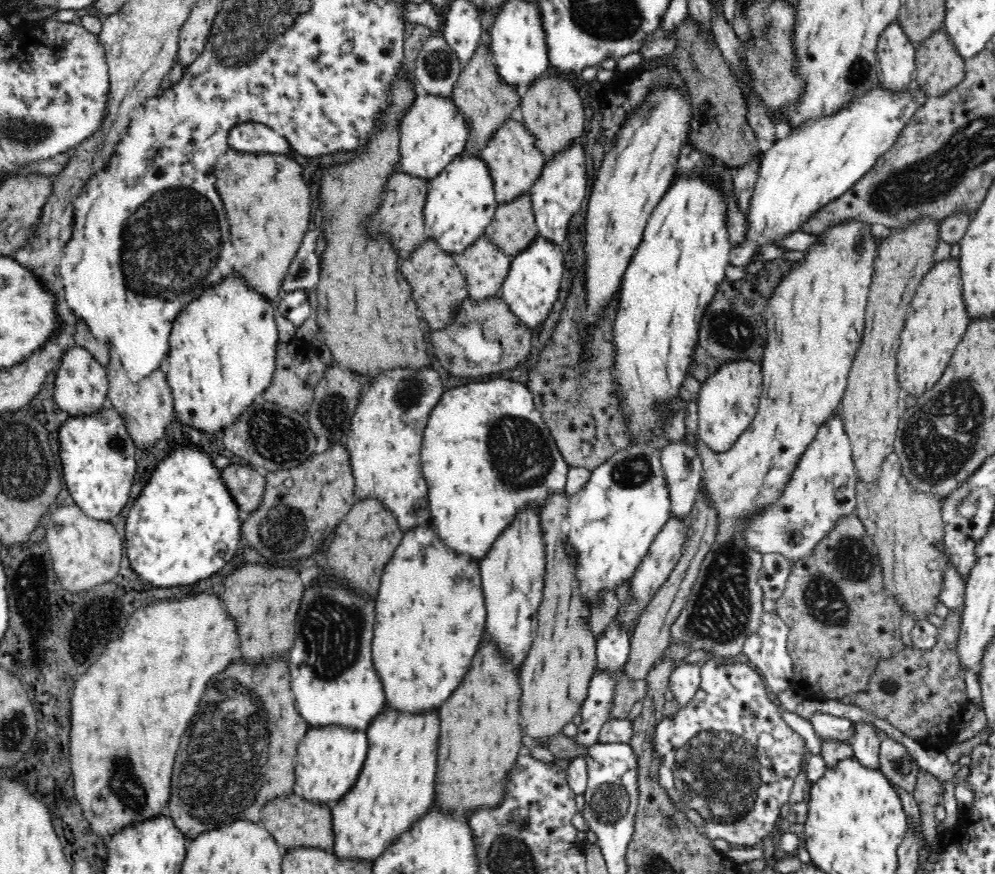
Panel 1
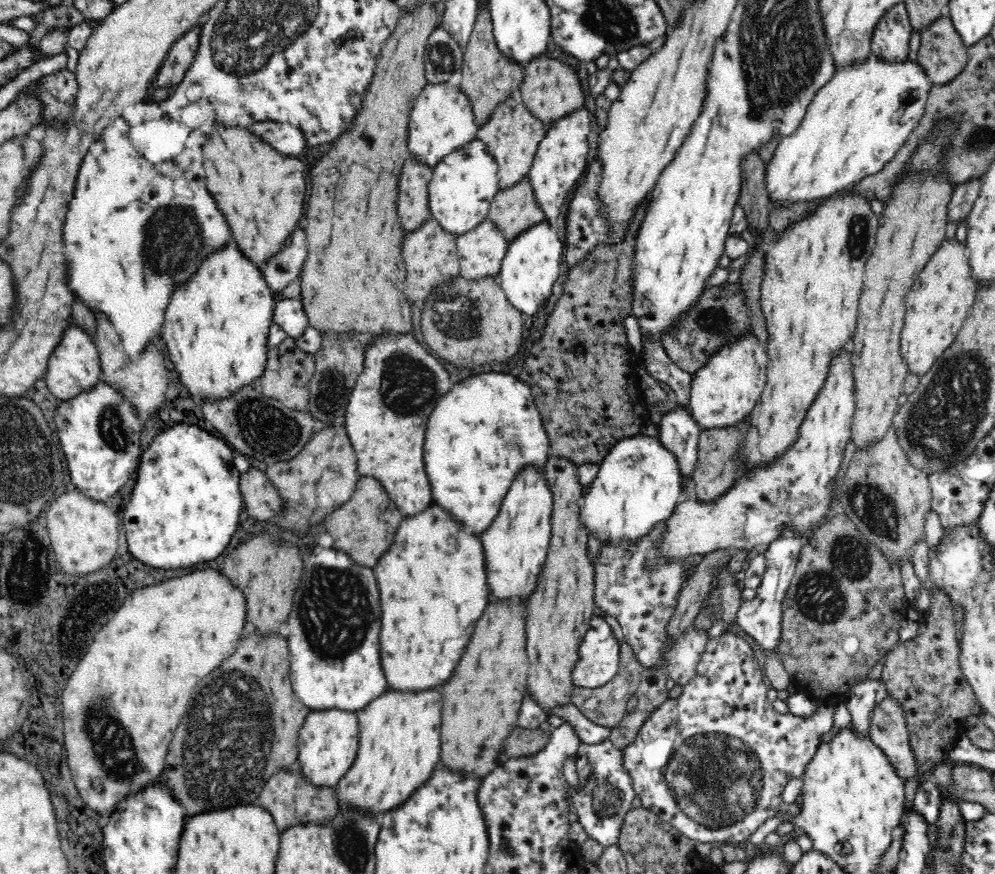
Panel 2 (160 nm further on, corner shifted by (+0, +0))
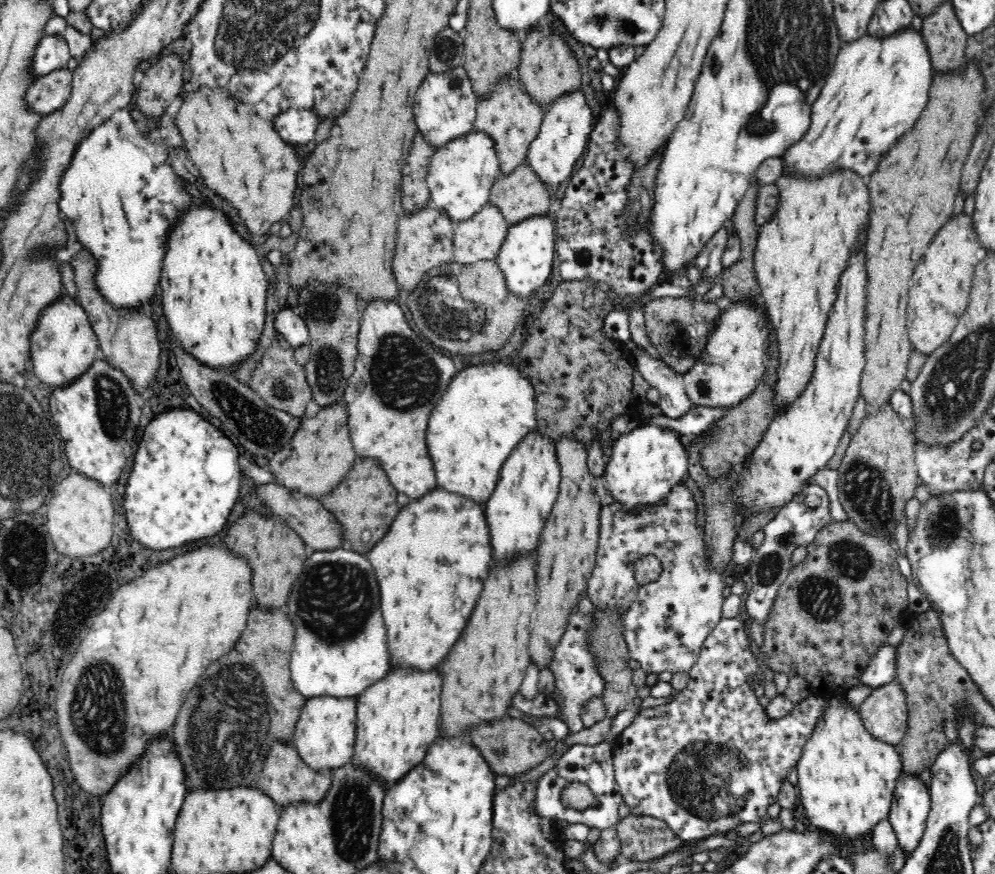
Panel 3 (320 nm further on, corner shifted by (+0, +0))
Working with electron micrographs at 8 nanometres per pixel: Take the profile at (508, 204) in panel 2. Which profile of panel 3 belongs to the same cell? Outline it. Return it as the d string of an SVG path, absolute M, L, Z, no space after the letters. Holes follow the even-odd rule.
M525 161L508 174L498 174L489 202L500 209L510 225L530 216L547 214L551 197L551 189Z

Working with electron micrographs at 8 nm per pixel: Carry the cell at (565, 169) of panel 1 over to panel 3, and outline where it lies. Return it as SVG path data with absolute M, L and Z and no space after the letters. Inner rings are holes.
M582 90L558 96L544 108L543 122L538 136L530 142L526 162L540 177L540 180L551 189L552 194L564 180L572 176L576 162L584 156L589 134L592 132L592 108L588 105Z

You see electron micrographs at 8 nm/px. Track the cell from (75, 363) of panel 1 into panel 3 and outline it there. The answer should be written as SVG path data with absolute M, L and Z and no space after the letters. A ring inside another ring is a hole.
M64 290L58 300L42 308L35 329L30 334L32 370L41 382L52 387L68 384L70 380L86 372L86 368L94 362L99 351L99 342L87 312L75 297Z

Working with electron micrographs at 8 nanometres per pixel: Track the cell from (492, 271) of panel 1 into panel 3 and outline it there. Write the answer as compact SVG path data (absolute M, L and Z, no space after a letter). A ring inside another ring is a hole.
M486 202L474 216L458 220L454 225L454 258L460 264L496 258L509 228L500 209L491 202Z

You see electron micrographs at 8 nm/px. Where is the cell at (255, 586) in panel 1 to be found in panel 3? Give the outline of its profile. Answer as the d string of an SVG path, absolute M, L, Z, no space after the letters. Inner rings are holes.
M253 507L246 508L244 514L232 523L230 532L226 534L226 546L244 556L252 566L252 594L256 604L266 608L282 608L286 604L290 588L311 552L283 518L271 511L260 513Z

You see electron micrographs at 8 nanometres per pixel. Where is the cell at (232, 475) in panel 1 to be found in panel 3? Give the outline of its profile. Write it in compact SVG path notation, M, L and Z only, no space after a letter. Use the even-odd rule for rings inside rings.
M278 482L260 484L255 488L256 496L267 506L267 510L283 518L294 530L309 551L332 551L348 548L341 522L320 501L301 492L294 492Z

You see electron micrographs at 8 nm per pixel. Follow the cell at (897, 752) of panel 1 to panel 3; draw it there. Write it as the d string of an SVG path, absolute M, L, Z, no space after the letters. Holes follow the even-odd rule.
M895 678L873 689L859 706L860 716L872 736L888 744L900 745L907 729L905 698L905 692Z

